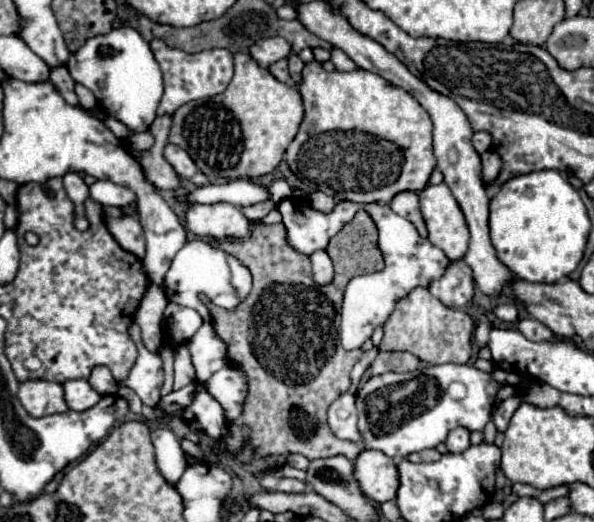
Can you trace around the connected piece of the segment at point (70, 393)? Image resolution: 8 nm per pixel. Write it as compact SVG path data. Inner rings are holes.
M69 379L67 383L63 383L63 389L65 401L73 411L85 411L97 405L101 399L101 395L85 379Z

